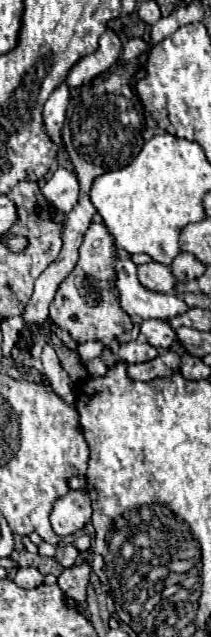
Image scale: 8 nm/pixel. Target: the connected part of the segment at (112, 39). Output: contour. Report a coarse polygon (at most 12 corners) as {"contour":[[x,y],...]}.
{"contour":[[111,29],[99,39],[97,51],[70,70],[65,83],[89,83],[117,63],[121,41]]}

